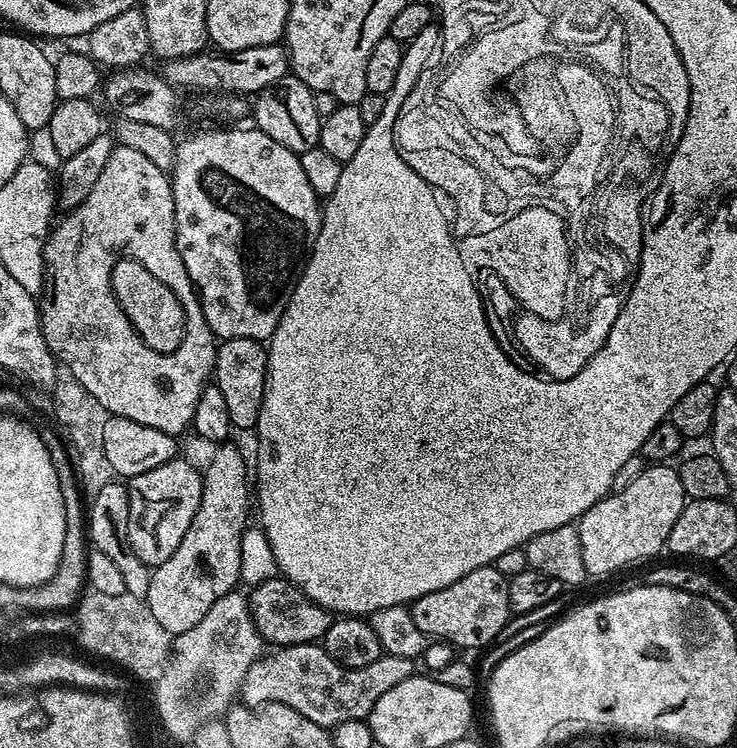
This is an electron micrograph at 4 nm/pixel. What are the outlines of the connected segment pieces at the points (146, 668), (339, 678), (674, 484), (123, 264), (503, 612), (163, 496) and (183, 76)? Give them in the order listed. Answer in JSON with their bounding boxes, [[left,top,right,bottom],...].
[[74,592,172,689],[242,643,414,730],[578,463,686,578],[112,258,184,354],[411,566,513,648],[127,458,203,566],[163,43,289,94]]

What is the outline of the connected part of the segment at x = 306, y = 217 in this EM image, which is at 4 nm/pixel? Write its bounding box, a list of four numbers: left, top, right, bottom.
[170,126,322,342]

